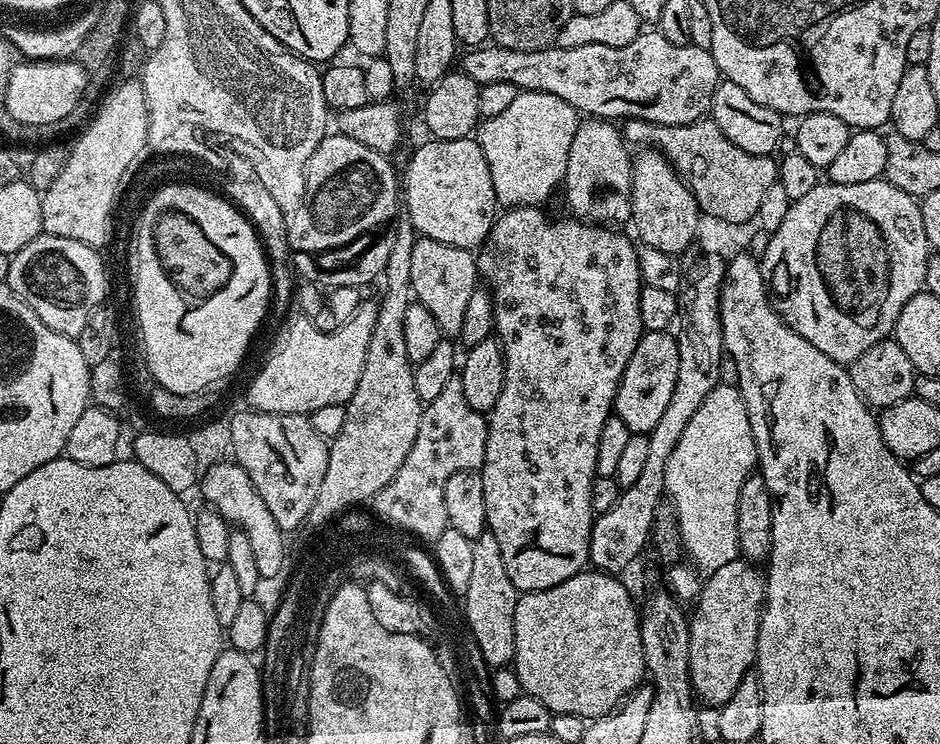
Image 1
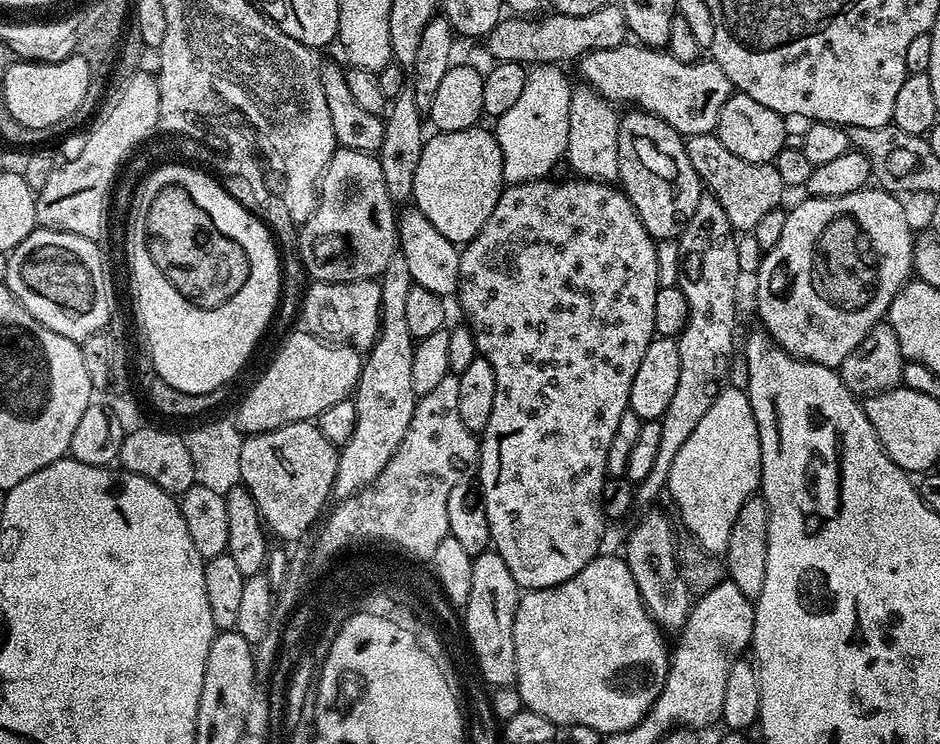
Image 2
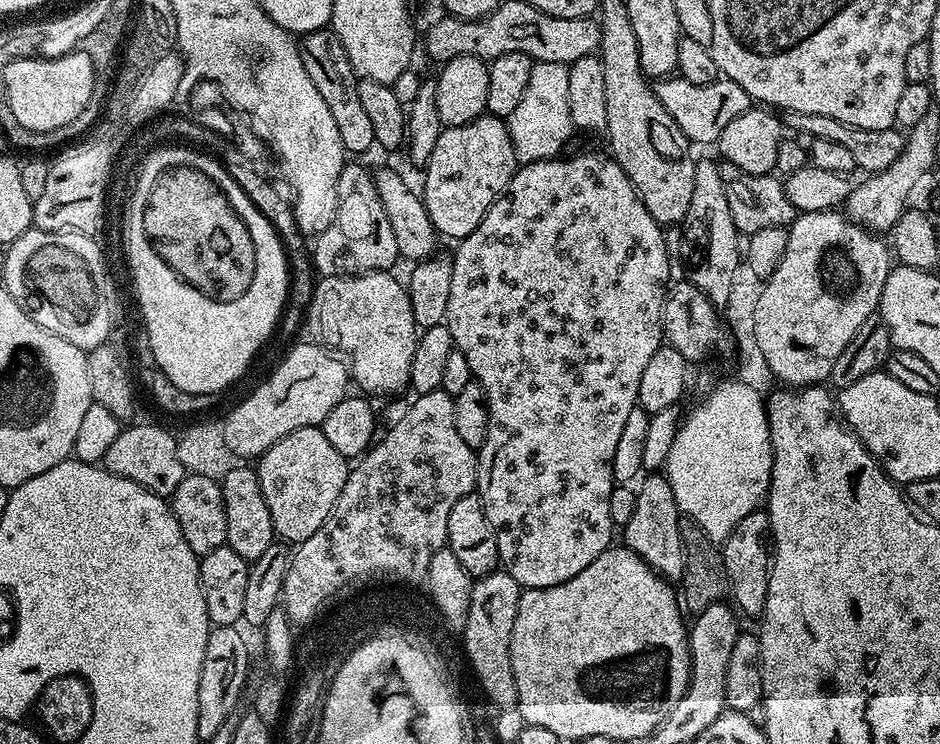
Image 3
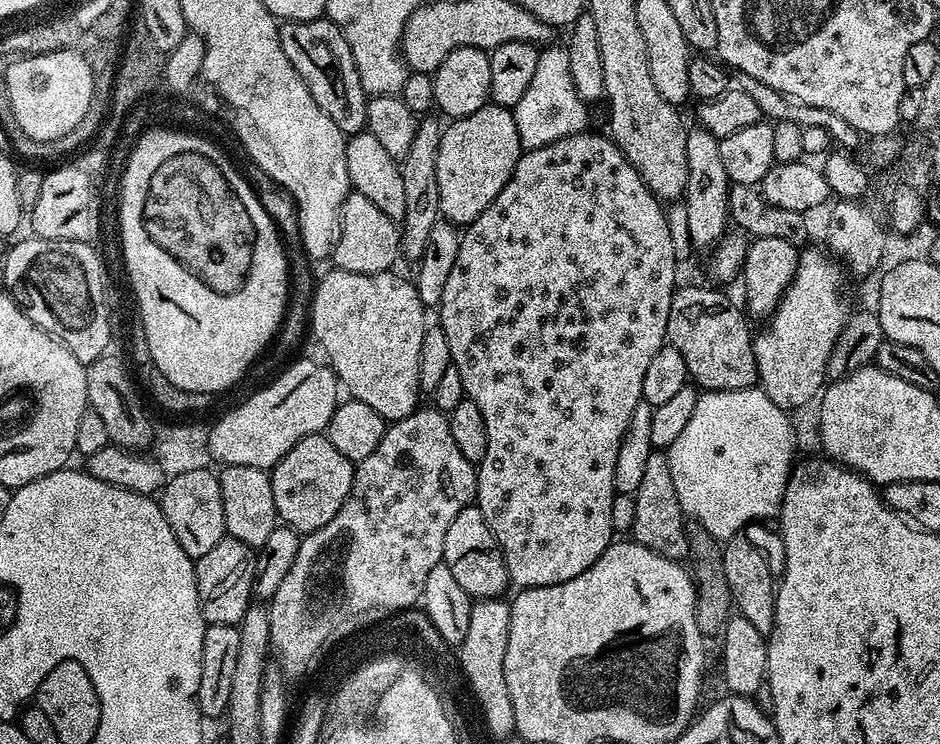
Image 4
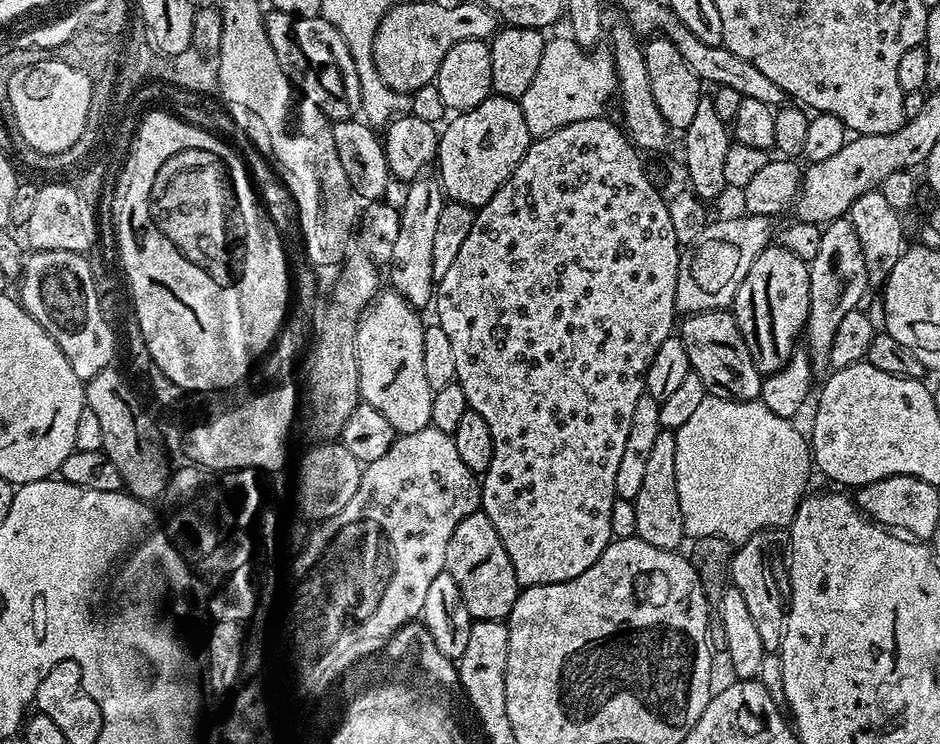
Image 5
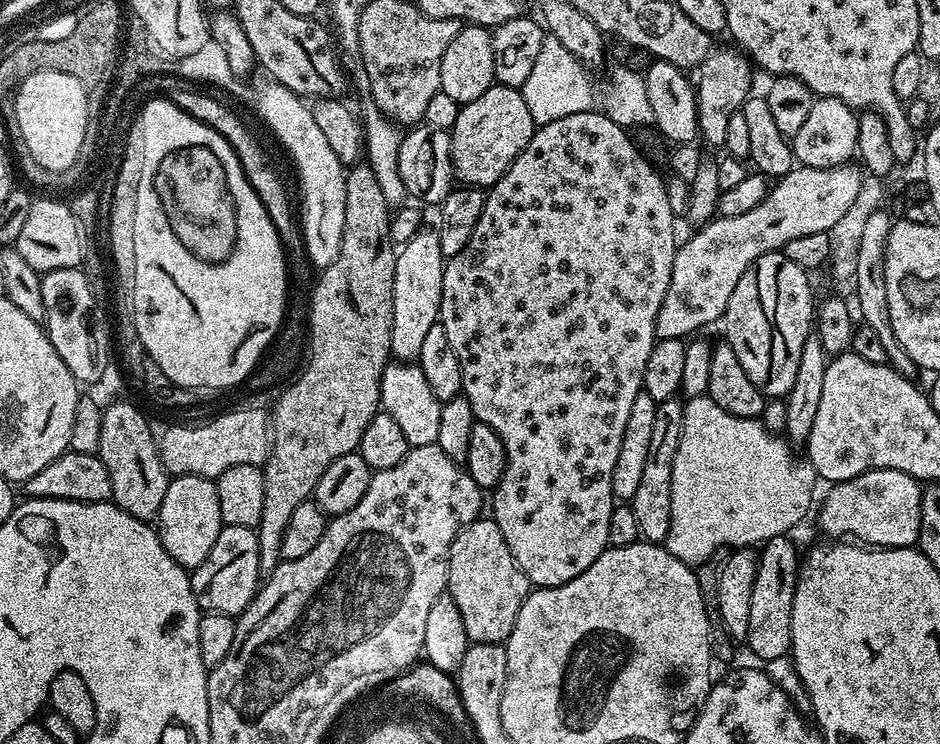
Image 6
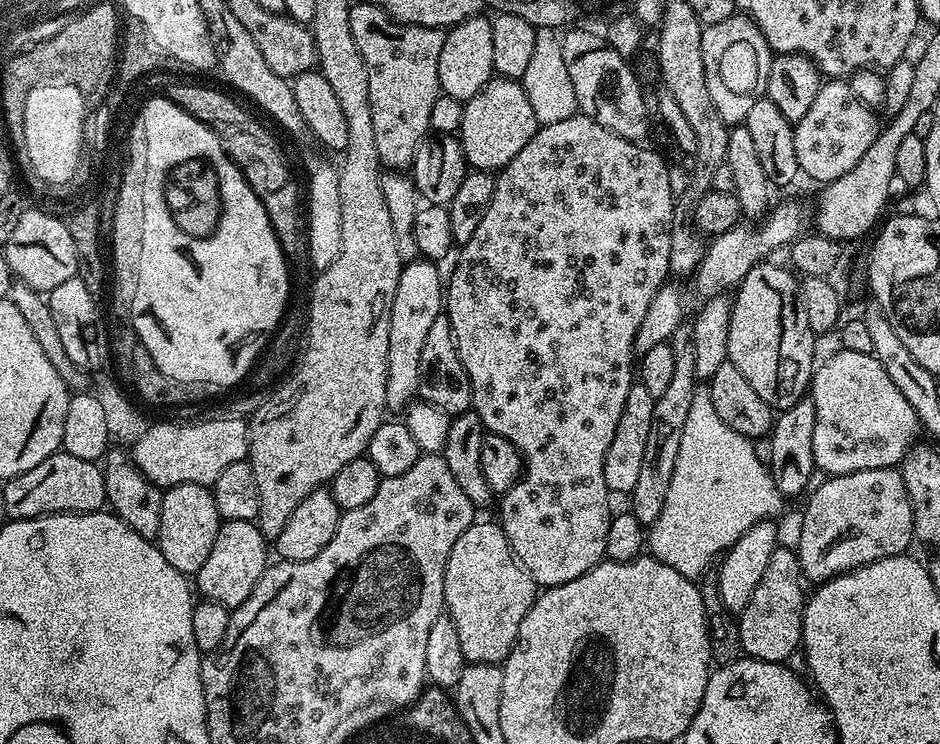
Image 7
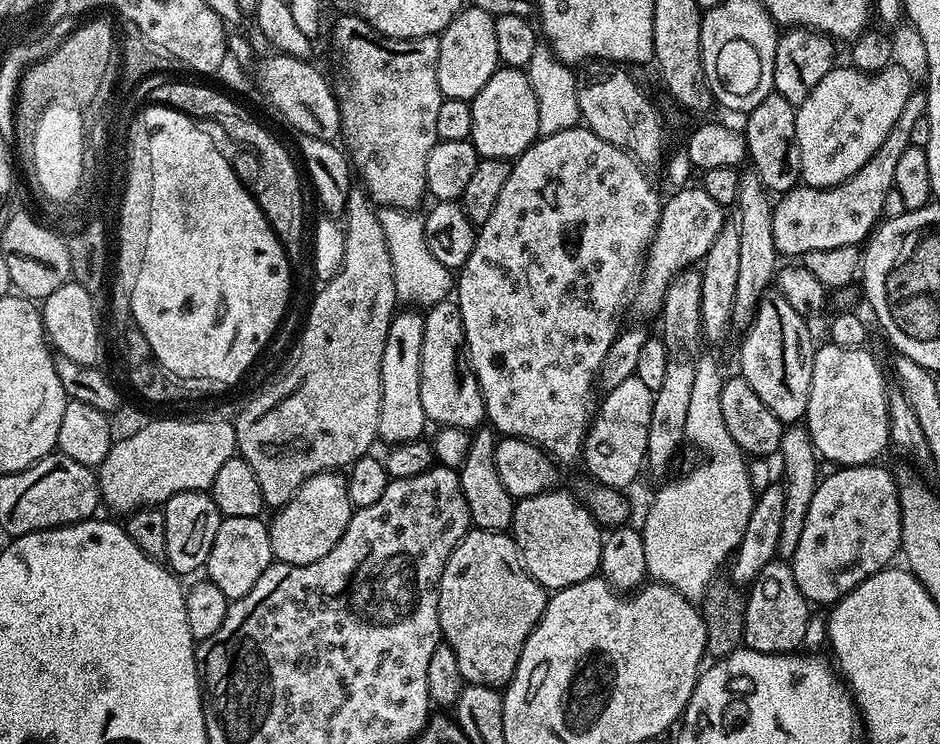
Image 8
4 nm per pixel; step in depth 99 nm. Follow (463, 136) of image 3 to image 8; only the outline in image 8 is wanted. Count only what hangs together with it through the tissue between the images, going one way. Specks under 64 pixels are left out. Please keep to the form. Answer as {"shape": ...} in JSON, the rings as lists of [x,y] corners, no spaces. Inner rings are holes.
{"shape":[[[499,67],[496,73],[478,90],[478,94],[470,102],[474,114],[471,142],[476,147],[477,157],[498,158],[509,162],[521,156],[533,142],[540,136],[538,130],[538,98],[534,98],[534,90],[530,87],[530,78],[523,68]]]}

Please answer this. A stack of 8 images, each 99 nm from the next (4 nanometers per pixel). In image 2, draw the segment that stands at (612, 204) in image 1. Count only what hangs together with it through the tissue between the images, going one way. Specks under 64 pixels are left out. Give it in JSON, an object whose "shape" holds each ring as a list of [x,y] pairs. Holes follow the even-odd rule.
{"shape":[[[576,86],[572,89],[570,98],[570,134],[568,135],[568,150],[566,164],[573,168],[577,177],[585,180],[599,180],[601,182],[619,181],[618,174],[618,126],[620,116],[612,101],[602,98],[592,88]]]}

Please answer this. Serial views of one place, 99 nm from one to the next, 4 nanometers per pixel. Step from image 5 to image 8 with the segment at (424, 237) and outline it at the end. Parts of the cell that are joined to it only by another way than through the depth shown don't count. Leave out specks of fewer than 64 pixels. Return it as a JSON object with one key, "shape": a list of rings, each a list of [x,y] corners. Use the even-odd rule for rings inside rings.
{"shape":[[[403,310],[397,311],[392,317],[388,333],[386,334],[386,350],[382,350],[382,402],[380,403],[380,413],[378,414],[378,437],[381,441],[385,440],[385,445],[405,444],[411,440],[421,439],[425,435],[424,424],[426,425],[426,417],[422,410],[422,334],[424,333],[424,317],[425,313],[420,310]]]}

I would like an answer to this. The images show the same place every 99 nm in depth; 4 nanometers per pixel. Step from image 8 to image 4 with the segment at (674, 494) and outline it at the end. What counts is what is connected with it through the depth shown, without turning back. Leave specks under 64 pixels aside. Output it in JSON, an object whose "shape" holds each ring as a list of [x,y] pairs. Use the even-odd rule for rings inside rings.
{"shape":[[[759,386],[721,392],[701,391],[696,397],[694,415],[690,417],[686,430],[682,430],[681,436],[666,449],[670,478],[674,478],[674,490],[678,490],[678,502],[685,517],[696,520],[721,542],[743,533],[751,520],[775,517],[780,510],[788,476],[794,467],[792,455],[796,452],[796,432],[788,416],[785,409],[770,402],[764,389]]]}

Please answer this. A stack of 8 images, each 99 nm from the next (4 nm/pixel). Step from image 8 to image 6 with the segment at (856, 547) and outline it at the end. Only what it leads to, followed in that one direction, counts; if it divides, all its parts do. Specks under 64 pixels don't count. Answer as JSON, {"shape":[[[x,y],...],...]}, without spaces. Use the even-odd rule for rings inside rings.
{"shape":[[[875,468],[849,480],[833,483],[820,508],[820,528],[828,538],[855,538],[861,545],[878,548],[911,548],[919,541],[922,526],[922,484],[908,472]]]}

